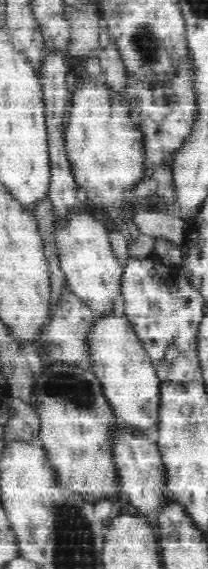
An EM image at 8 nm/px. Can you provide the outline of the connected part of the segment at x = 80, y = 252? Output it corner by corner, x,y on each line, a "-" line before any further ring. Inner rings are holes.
80,213
65,226
65,229
57,230
55,238
69,290
99,318
114,315
116,300
124,296
125,266
120,264
118,256
112,250
110,231
104,223
89,213

